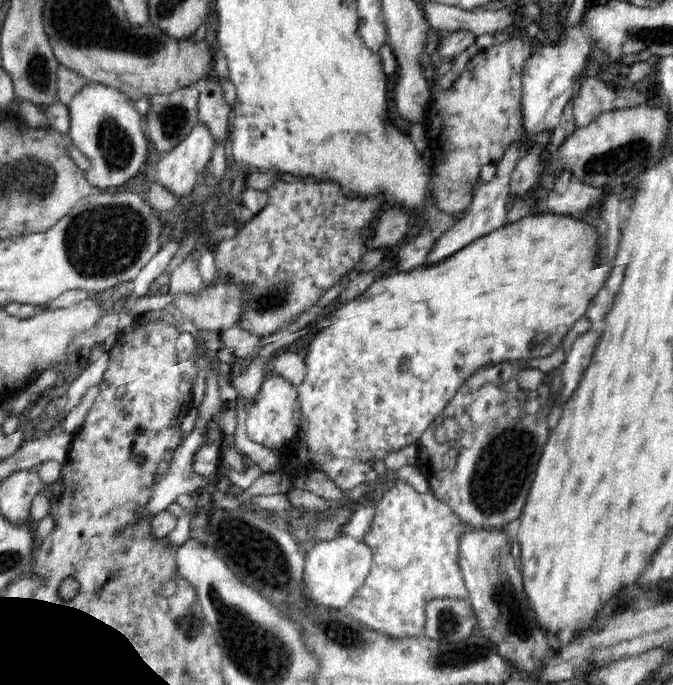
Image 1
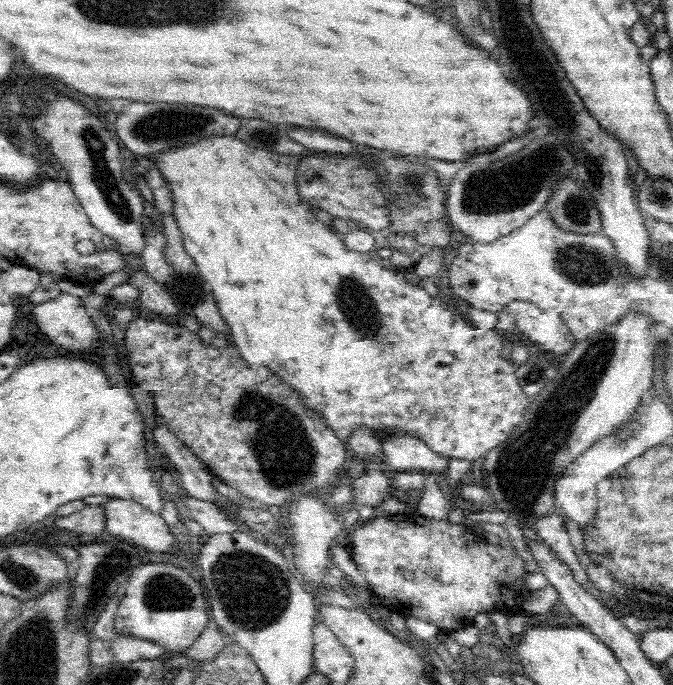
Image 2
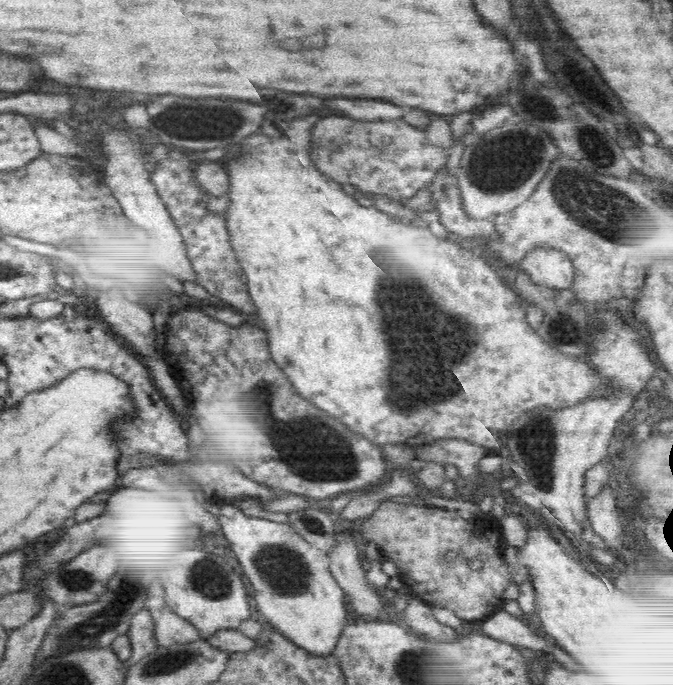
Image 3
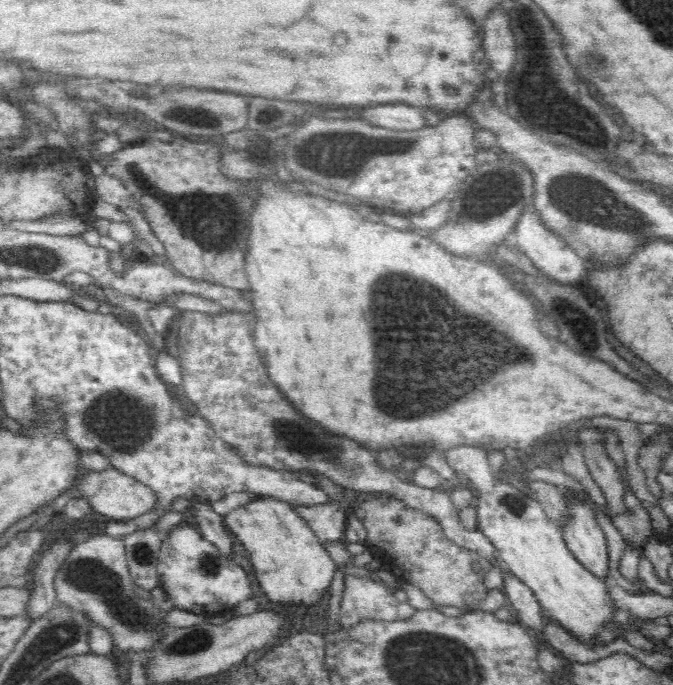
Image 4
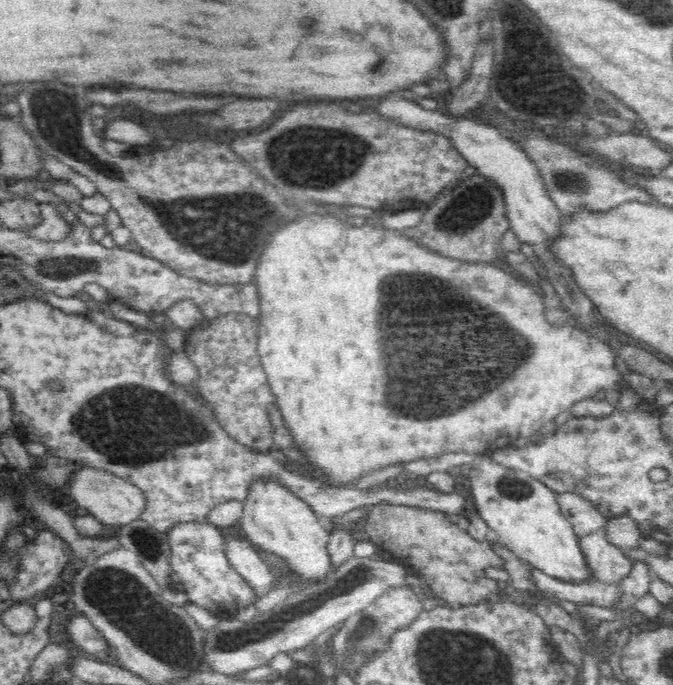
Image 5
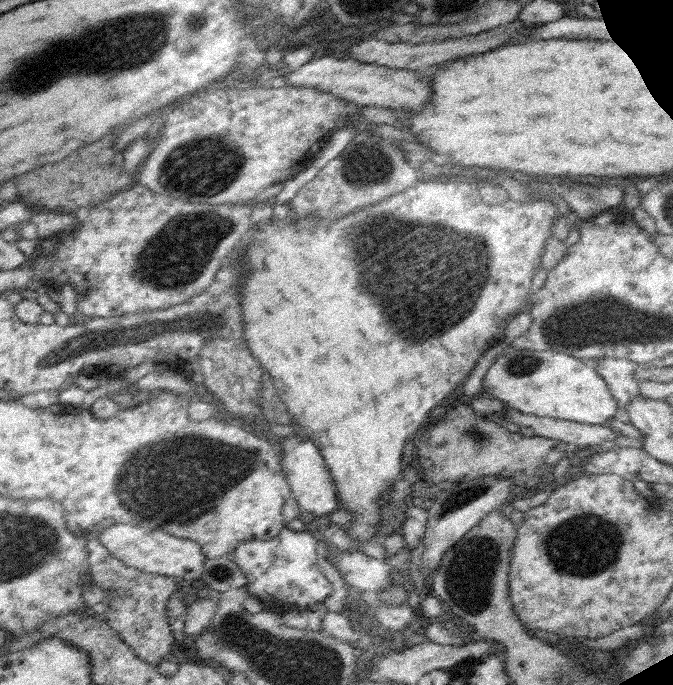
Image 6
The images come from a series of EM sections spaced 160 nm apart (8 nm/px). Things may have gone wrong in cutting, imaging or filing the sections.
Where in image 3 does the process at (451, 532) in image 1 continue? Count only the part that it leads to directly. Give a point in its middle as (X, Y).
(612, 229)

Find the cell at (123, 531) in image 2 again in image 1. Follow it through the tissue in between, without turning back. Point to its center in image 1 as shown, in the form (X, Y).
(177, 172)

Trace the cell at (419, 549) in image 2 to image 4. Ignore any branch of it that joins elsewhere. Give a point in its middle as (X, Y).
(412, 545)

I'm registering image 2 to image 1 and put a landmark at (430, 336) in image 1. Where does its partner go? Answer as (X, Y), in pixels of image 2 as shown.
(287, 284)

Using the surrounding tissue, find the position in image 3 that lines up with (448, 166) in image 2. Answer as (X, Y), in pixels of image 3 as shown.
(468, 127)

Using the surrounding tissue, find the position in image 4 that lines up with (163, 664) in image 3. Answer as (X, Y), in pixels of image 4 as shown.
(156, 654)

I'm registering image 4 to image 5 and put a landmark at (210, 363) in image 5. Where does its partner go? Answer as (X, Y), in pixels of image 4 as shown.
(209, 357)

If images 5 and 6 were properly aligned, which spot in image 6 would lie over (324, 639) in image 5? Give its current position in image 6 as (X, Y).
(433, 588)

